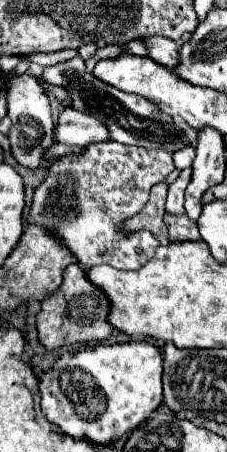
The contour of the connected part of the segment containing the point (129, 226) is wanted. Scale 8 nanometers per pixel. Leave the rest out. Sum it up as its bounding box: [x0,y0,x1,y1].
[124,183,168,245]

